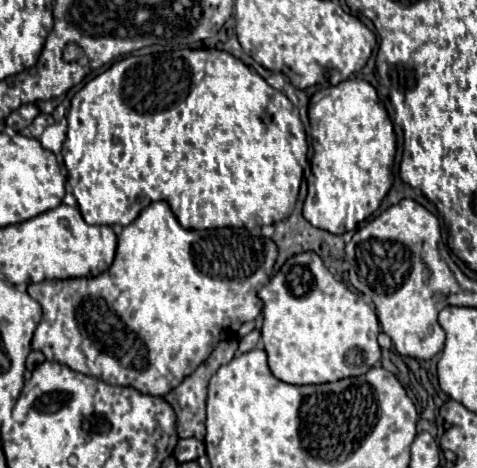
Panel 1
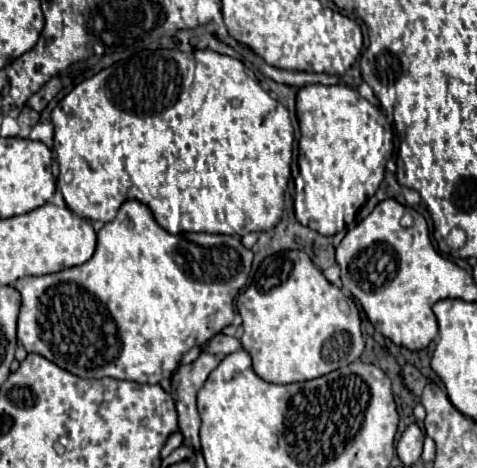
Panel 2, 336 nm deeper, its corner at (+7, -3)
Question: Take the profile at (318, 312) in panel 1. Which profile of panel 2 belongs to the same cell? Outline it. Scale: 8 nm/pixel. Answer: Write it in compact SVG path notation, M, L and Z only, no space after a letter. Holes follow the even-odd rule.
M279 251L269 255L259 265L251 285L237 297L237 311L243 319L241 345L253 359L253 371L269 383L297 383L327 375L359 359L365 347L355 301L327 281L305 251Z

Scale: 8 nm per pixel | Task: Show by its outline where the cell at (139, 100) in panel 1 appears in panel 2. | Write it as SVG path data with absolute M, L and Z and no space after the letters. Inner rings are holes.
M155 49L155 51L141 51L131 57L125 65L125 75L115 75L113 67L107 67L79 83L51 113L54 125L54 152L59 161L59 179L57 187L61 191L67 207L77 213L79 217L91 221L111 221L119 211L121 203L127 199L137 199L145 203L155 221L169 233L203 232L223 233L223 235L247 235L251 231L267 231L281 221L283 213L283 193L287 189L287 181L291 177L291 157L293 149L293 127L289 121L289 111L273 99L259 82L247 73L243 62L235 57L219 55L211 50L193 50L189 53L177 49ZM125 95L125 105L117 105L115 99Z

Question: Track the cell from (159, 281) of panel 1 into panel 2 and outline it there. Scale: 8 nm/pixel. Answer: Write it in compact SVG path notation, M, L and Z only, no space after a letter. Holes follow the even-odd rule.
M129 199L121 205L119 213L115 215L113 221L105 223L103 229L97 233L97 249L89 261L83 265L63 269L51 275L41 275L41 277L23 277L15 283L15 289L21 295L21 309L19 309L19 321L17 321L17 339L19 343L27 349L27 353L37 353L43 355L45 359L53 361L61 369L83 377L83 379L101 379L101 377L113 377L113 379L125 379L125 381L135 381L135 383L161 383L171 379L175 369L179 367L181 357L191 349L197 347L205 341L209 341L213 335L221 333L227 325L233 323L235 317L235 297L237 293L245 287L249 269L251 269L253 253L243 247L241 239L237 235L209 235L209 233L181 233L181 235L171 235L163 227L157 225L153 219L149 207L145 207L141 201Z

